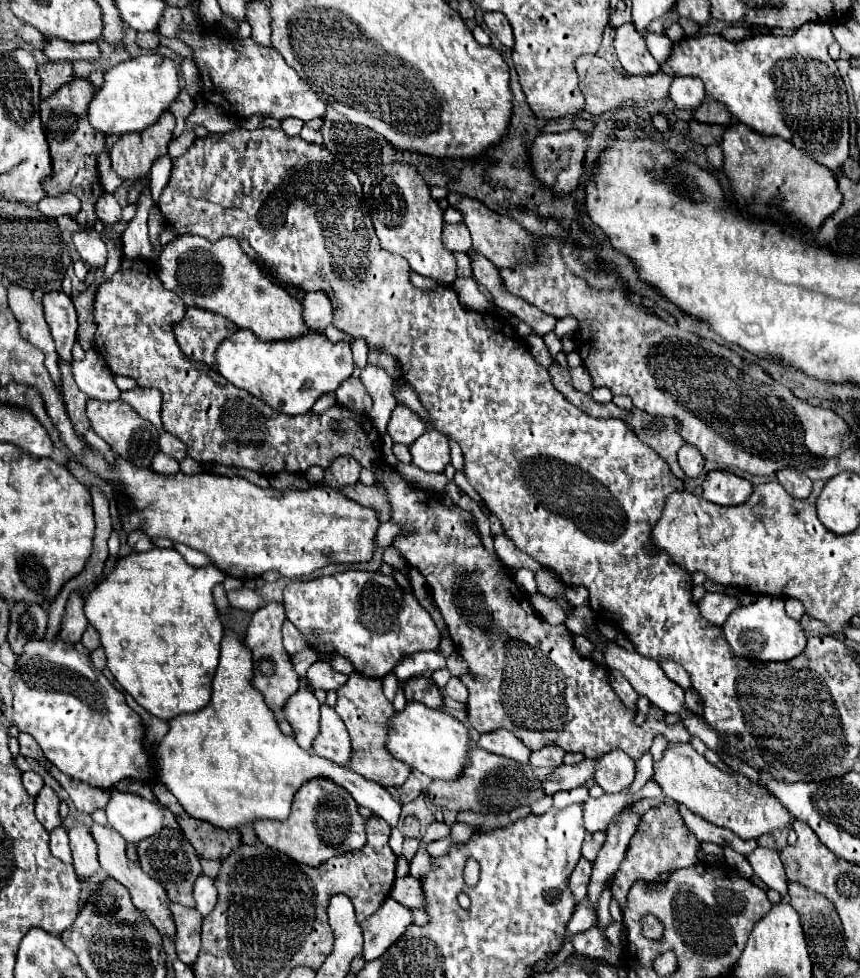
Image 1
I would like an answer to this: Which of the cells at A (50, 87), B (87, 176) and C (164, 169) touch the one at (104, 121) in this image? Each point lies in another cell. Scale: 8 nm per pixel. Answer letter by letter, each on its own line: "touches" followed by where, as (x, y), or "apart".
A: apart
B: touches (87, 118)
C: apart

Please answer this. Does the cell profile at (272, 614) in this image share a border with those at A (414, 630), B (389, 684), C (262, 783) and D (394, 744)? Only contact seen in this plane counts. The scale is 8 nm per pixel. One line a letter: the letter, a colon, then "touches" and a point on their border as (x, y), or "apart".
A: touches (284, 611)
B: apart
C: touches (253, 678)
D: apart

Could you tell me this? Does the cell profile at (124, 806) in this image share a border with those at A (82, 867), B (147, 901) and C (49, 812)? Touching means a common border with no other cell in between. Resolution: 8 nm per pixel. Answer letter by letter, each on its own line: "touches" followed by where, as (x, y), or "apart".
A: apart
B: touches (118, 833)
C: apart

